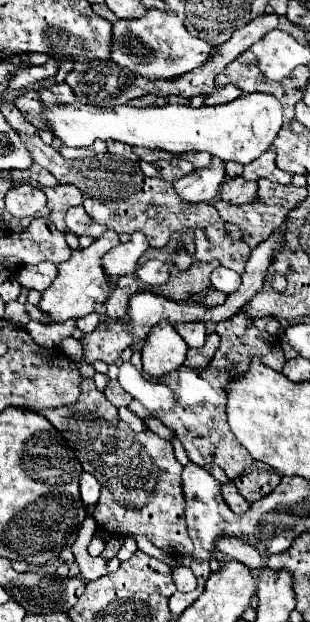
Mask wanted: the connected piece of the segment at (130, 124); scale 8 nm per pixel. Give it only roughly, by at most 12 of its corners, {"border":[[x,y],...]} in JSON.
{"border":[[265,93],[199,109],[43,107],[67,147],[113,139],[247,165],[283,125]]}

